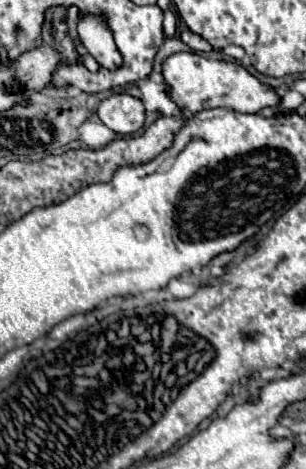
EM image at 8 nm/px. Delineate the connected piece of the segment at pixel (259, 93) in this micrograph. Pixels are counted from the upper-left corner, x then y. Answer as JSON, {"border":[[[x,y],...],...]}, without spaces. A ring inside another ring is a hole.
{"border":[[[197,53],[171,55],[163,63],[163,77],[165,77],[165,83],[169,85],[171,97],[177,103],[177,107],[189,113],[195,113],[201,109],[213,109],[213,107],[227,107],[239,113],[257,113],[263,107],[275,107],[281,101],[279,93],[271,85],[259,81],[239,63],[213,61]]]}

